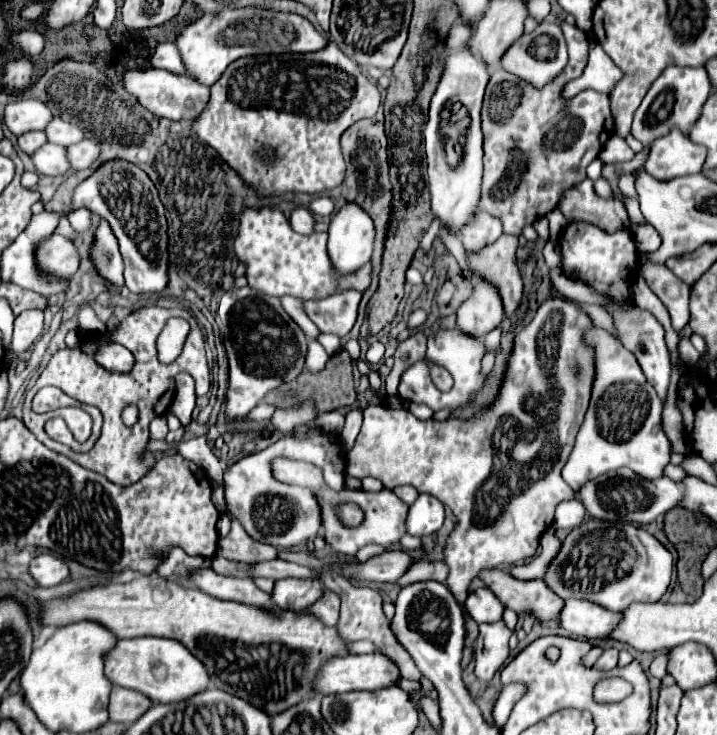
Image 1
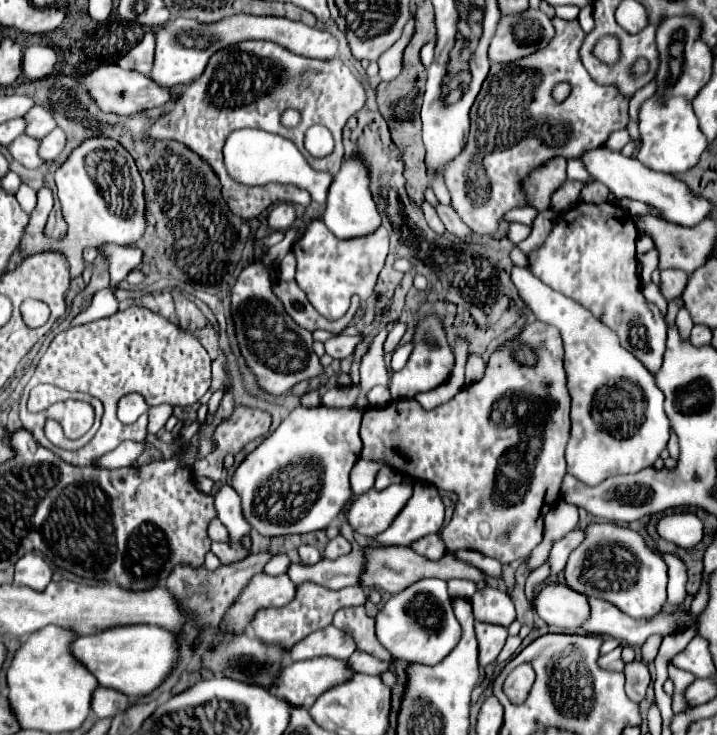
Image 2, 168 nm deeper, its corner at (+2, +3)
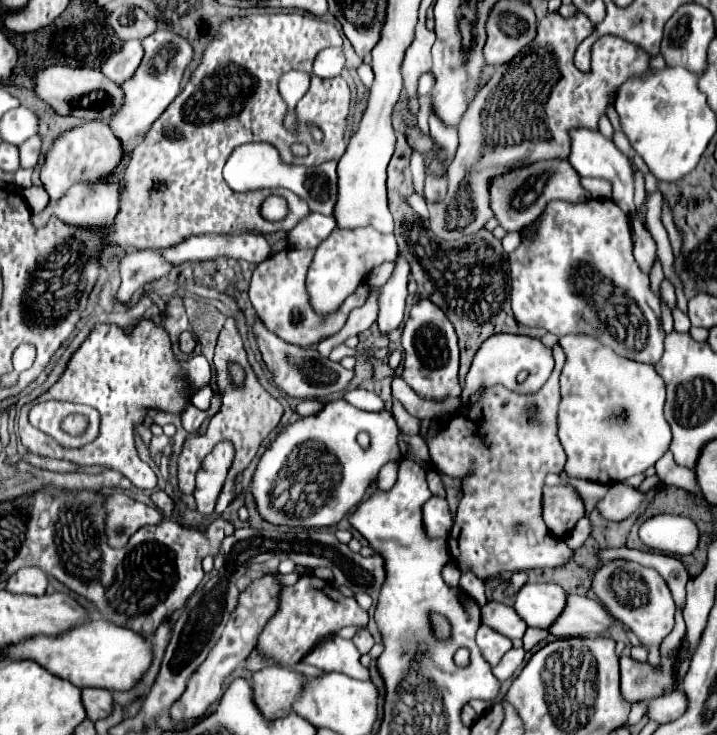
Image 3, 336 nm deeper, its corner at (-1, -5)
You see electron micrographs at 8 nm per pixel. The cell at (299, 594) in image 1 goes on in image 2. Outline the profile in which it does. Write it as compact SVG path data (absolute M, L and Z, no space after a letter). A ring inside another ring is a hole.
M258 573L250 579L246 589L238 595L226 617L222 619L222 627L226 633L246 631L252 615L262 607L284 607L294 599L296 585L288 575L270 577Z

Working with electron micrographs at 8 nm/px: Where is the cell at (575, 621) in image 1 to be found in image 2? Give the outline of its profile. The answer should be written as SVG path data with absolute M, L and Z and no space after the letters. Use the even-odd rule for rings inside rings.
M546 585L534 599L538 615L560 629L580 629L590 613L586 595L572 591L568 585Z

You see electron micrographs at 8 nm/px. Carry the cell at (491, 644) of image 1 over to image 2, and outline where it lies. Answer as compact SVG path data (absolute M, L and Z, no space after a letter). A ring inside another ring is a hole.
M476 623L476 639L478 639L478 663L480 667L486 667L494 663L504 647L508 633L502 625L490 625L490 623Z

